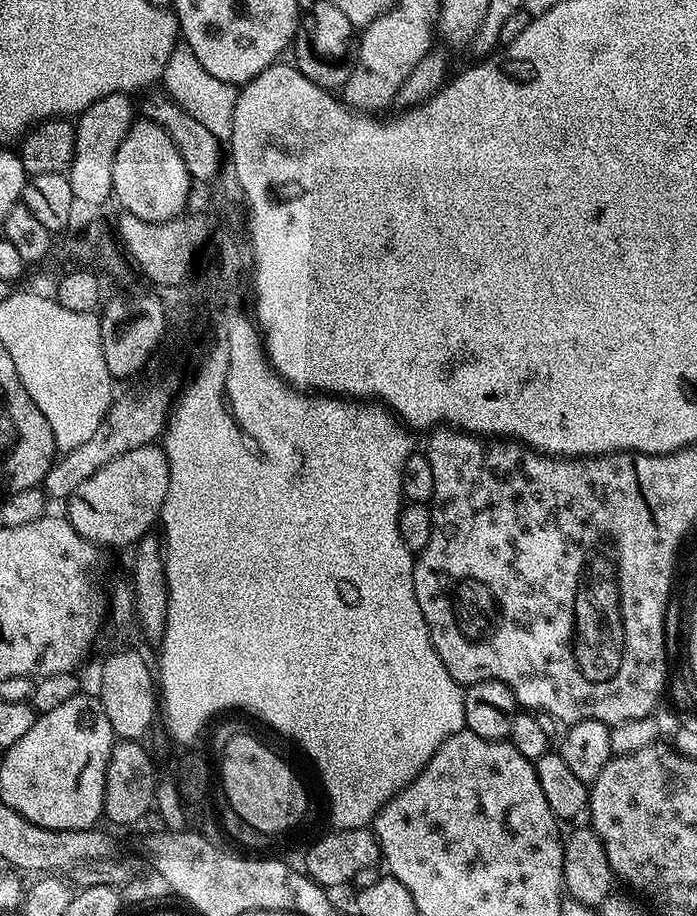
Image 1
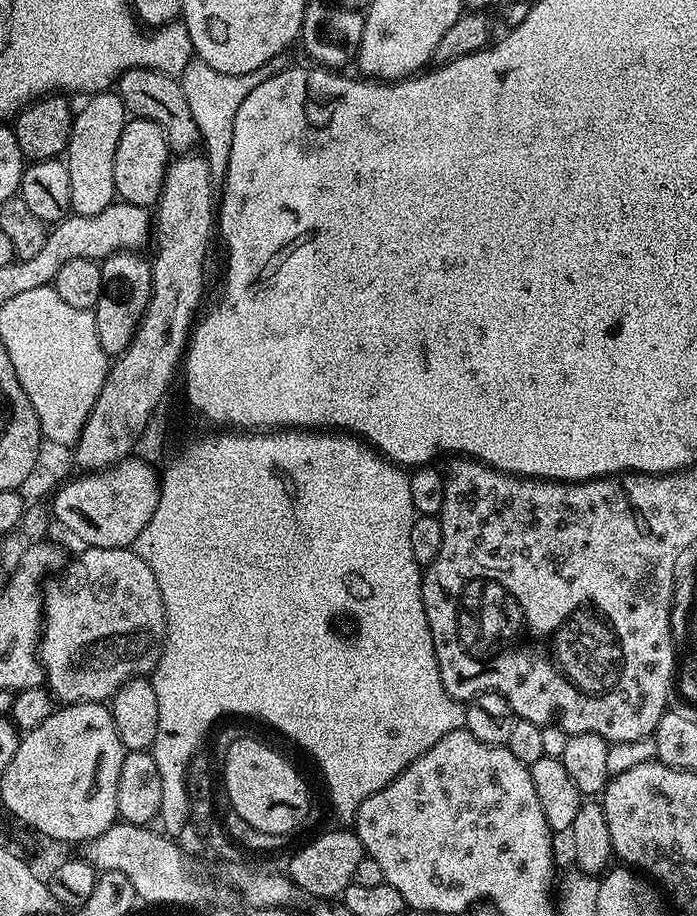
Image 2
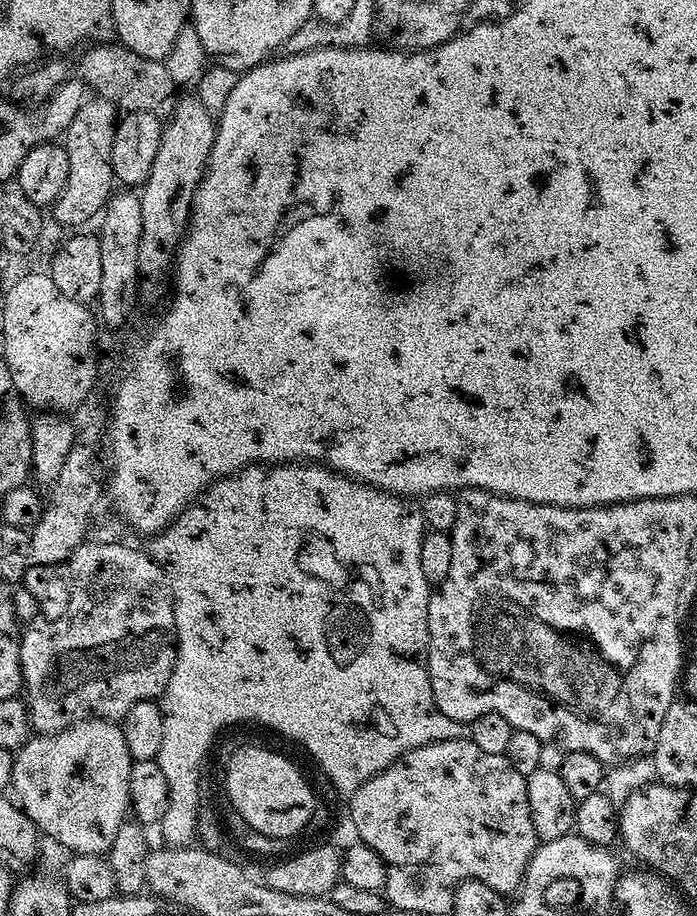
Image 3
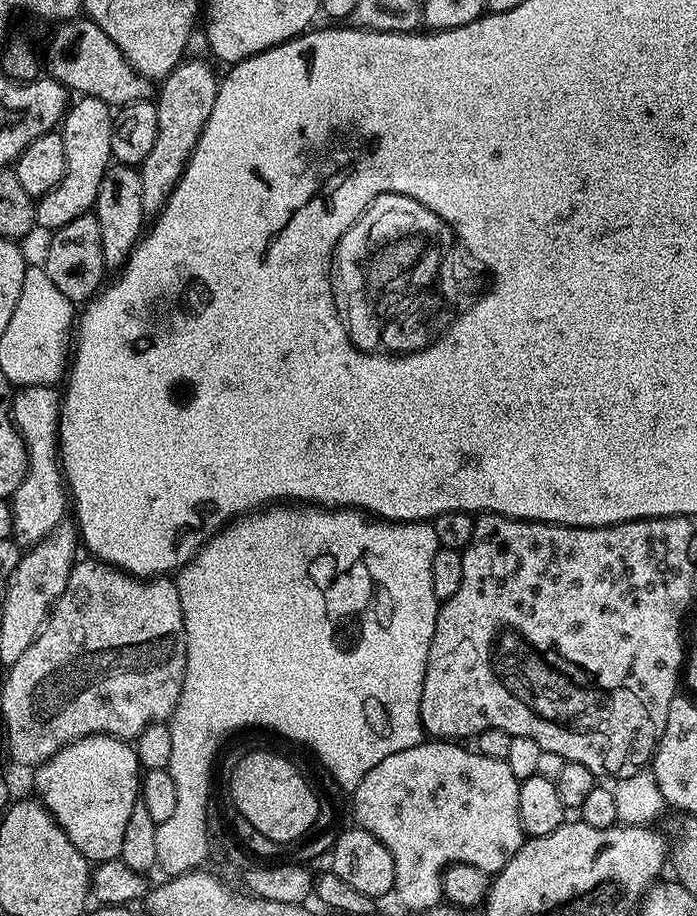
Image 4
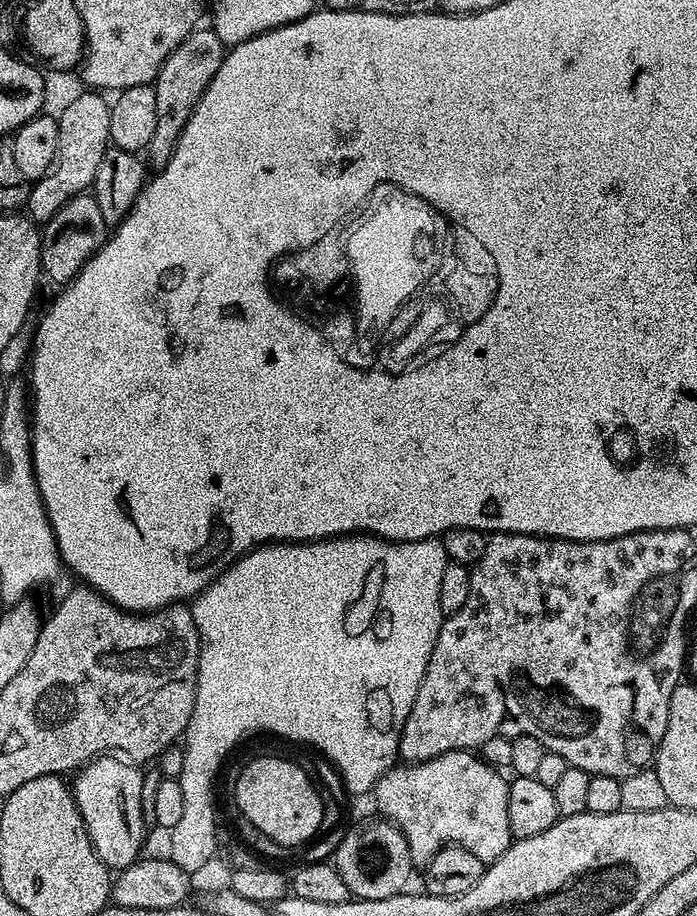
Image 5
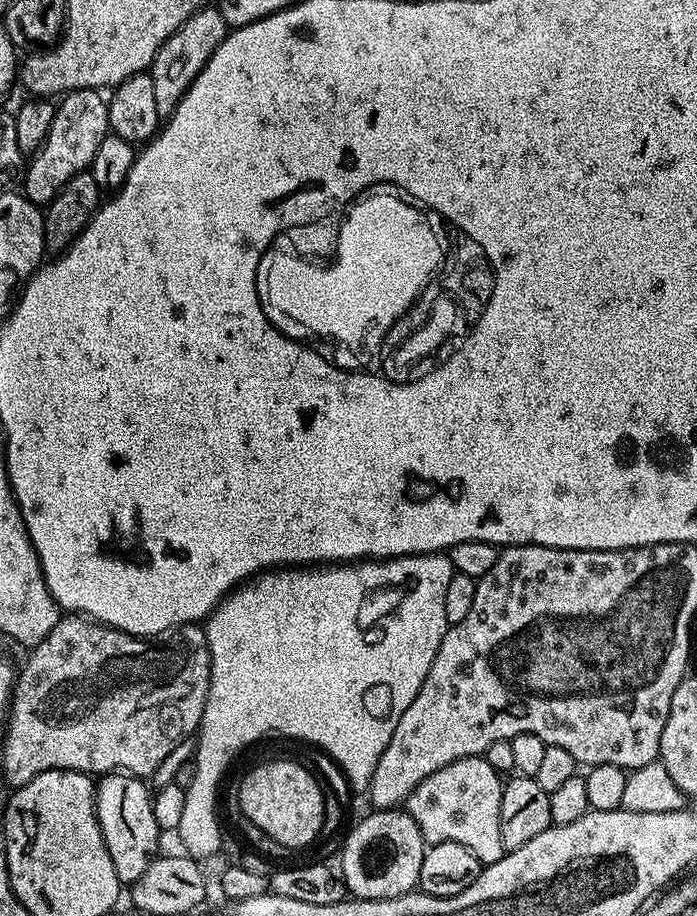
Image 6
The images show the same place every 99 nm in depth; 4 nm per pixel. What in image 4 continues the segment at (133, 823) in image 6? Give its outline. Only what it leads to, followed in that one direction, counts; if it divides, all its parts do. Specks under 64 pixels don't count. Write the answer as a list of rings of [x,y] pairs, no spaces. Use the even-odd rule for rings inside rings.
[[[83,736],[67,744],[58,754],[39,765],[36,772],[36,792],[44,809],[56,819],[58,826],[74,842],[74,846],[89,862],[117,859],[122,850],[123,835],[134,804],[140,794],[142,769],[136,749],[117,736]]]

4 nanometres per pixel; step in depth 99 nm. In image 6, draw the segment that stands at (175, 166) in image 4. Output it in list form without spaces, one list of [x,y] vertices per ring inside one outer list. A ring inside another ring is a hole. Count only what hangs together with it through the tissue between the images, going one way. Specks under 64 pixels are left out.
[[[205,6],[200,8],[158,50],[158,54],[152,60],[150,75],[154,82],[154,103],[158,106],[158,114],[161,118],[172,115],[172,111],[178,106],[178,102],[186,94],[186,90],[198,78],[198,74],[210,62],[214,50],[225,40],[229,34],[230,25],[226,18],[222,18],[219,7]]]

